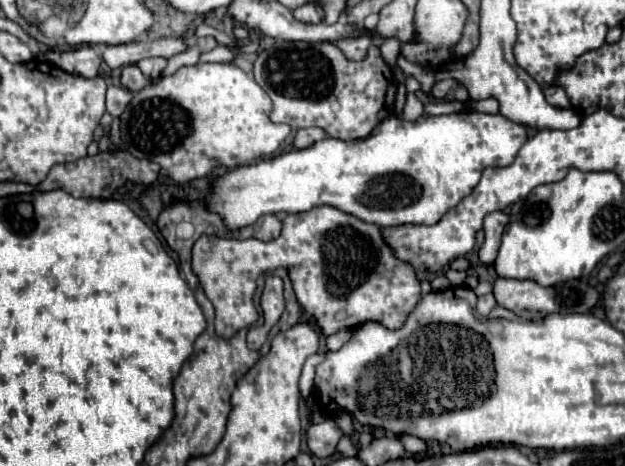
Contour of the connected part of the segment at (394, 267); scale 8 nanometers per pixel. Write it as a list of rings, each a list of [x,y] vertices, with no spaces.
[[[319,205],[303,213],[287,215],[281,235],[267,243],[253,237],[239,241],[203,235],[197,239],[197,243],[193,245],[193,273],[199,277],[207,299],[215,307],[215,331],[219,337],[227,339],[235,331],[249,327],[257,321],[257,311],[253,307],[255,281],[261,273],[275,267],[287,269],[299,305],[305,309],[305,313],[313,319],[313,323],[325,337],[337,333],[339,329],[357,329],[369,321],[381,323],[387,329],[401,329],[403,321],[421,299],[417,271],[413,269],[413,265],[407,265],[407,261],[399,261],[399,257],[395,257],[395,251],[387,245],[387,241],[383,241],[381,227],[365,223],[335,207]]]

